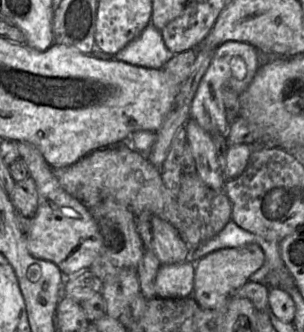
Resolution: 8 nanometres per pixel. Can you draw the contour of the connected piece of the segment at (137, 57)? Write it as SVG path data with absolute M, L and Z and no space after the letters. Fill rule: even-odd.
M148 25L141 34L114 55L94 51L94 56L114 59L135 66L162 69L175 55L165 45L161 31Z

